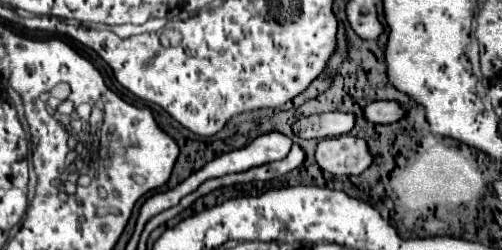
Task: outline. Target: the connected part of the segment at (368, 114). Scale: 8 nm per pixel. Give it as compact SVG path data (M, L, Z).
M374 101L364 107L364 117L372 123L396 123L406 115L398 101Z

